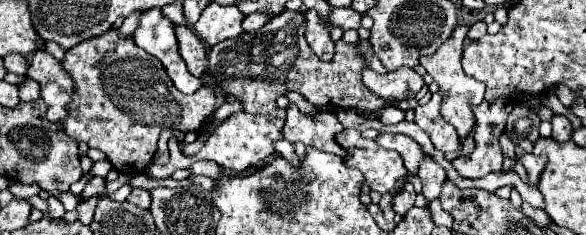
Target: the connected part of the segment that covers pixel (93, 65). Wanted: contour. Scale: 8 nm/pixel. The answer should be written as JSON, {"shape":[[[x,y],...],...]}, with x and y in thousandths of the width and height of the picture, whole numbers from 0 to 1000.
{"shape":[[[201,119],[113,213],[106,281],[126,332],[130,383],[119,485],[106,511],[113,570],[130,604],[147,604],[154,630],[174,638],[201,732],[222,749],[256,706],[276,553],[334,562],[369,460],[362,374],[345,366],[328,409],[307,400],[276,264],[239,213],[225,179],[225,153],[205,153]]]}

